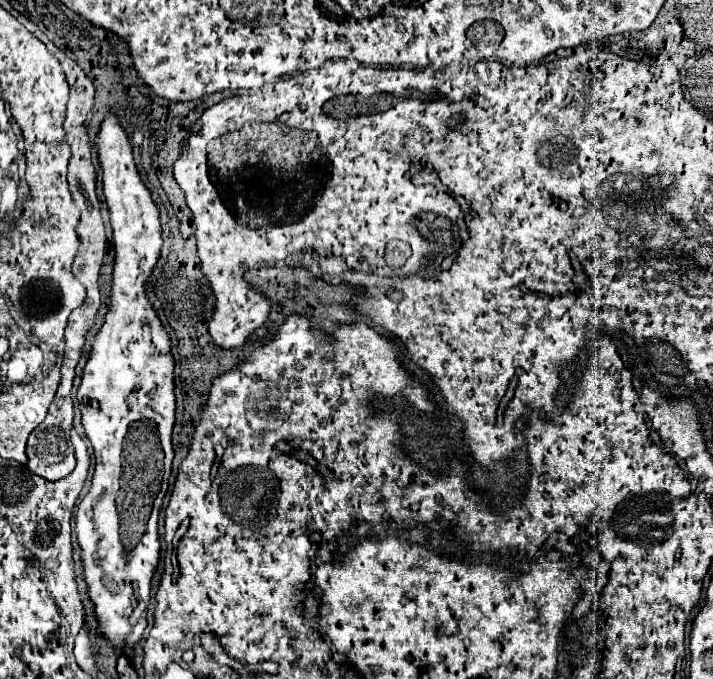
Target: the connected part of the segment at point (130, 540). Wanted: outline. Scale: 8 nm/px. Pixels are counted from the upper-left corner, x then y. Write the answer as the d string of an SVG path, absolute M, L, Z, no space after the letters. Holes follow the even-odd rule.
M109 110L105 114L105 120L101 122L101 128L95 138L95 148L103 170L103 194L109 208L111 228L113 228L115 266L113 266L113 282L111 282L111 306L105 314L103 326L99 328L91 344L89 360L83 368L83 376L77 392L81 404L79 408L83 414L81 422L89 442L93 444L95 470L91 478L91 488L77 508L75 528L77 528L79 546L83 550L81 558L85 568L85 580L89 584L89 596L95 604L99 630L113 642L117 650L123 650L129 658L133 658L133 646L141 638L147 624L145 618L147 618L147 604L151 594L151 578L157 568L159 550L161 550L157 516L165 492L169 488L171 462L173 462L171 434L175 426L175 382L173 382L175 358L171 354L171 338L145 294L145 282L151 276L163 246L159 206L151 198L149 188L139 176L139 170L133 160L133 148L129 144L129 136L119 124L119 116L115 110ZM127 434L133 434L129 436L129 458L125 458L123 452L123 440ZM123 476L129 476L129 482L125 482Z

